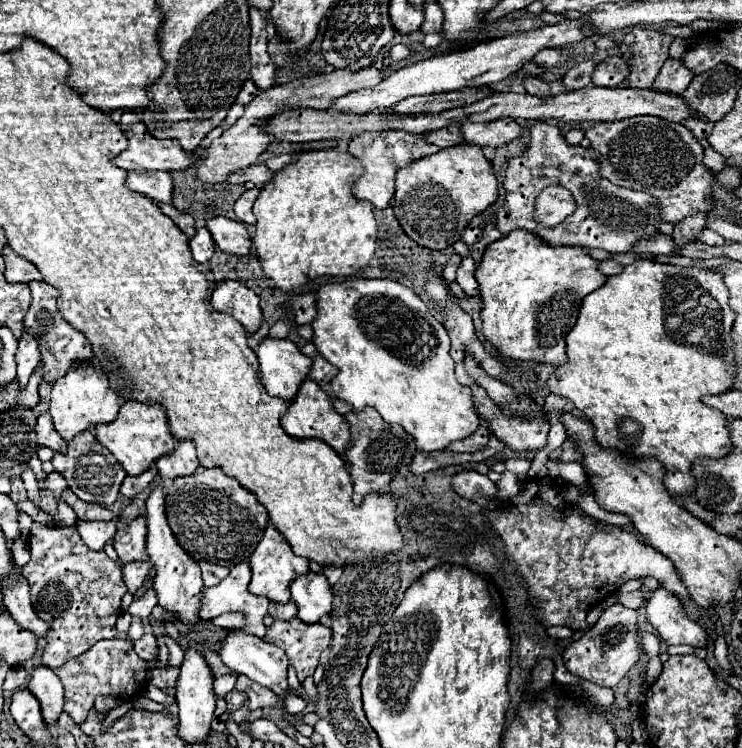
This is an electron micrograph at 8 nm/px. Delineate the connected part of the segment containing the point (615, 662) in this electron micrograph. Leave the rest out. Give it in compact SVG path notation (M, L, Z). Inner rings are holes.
M612 604L602 612L588 634L584 634L580 640L572 642L564 650L562 658L568 672L598 686L614 688L624 678L624 674L640 660L640 654L642 650L638 644L638 612L622 604Z

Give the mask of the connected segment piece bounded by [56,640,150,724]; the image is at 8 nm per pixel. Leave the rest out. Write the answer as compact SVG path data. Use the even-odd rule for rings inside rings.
M102 640L82 656L66 662L64 668L56 670L56 676L64 686L64 700L66 700L64 712L70 714L76 724L82 724L90 708L94 706L96 696L112 696L122 702L140 696L148 684L148 672L150 666L146 664L146 660L140 660L140 656L132 648L132 642Z

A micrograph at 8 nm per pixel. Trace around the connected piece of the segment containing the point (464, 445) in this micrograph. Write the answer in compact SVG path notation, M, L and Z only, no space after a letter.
M482 424L472 436L468 436L468 438L464 438L460 442L452 442L448 446L448 450L452 450L452 452L476 452L476 450L486 448L488 440L490 440L490 430Z

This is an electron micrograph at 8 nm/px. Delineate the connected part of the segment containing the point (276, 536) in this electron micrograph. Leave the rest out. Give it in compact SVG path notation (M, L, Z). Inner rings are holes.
M268 526L262 540L258 542L256 550L250 556L250 568L252 568L252 582L250 582L250 592L252 594L262 594L270 600L276 600L280 604L286 604L290 600L290 584L298 574L308 572L308 560L300 558L292 552L290 544L282 538L282 534L274 528Z

